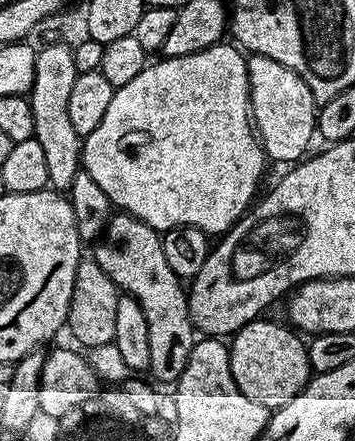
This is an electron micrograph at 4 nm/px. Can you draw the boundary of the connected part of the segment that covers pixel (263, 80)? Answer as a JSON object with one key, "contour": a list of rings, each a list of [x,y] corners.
{"contour":[[[251,55],[247,60],[251,90],[251,118],[257,138],[268,160],[294,165],[308,154],[310,138],[317,131],[317,104],[309,85],[293,69],[273,57]]]}

